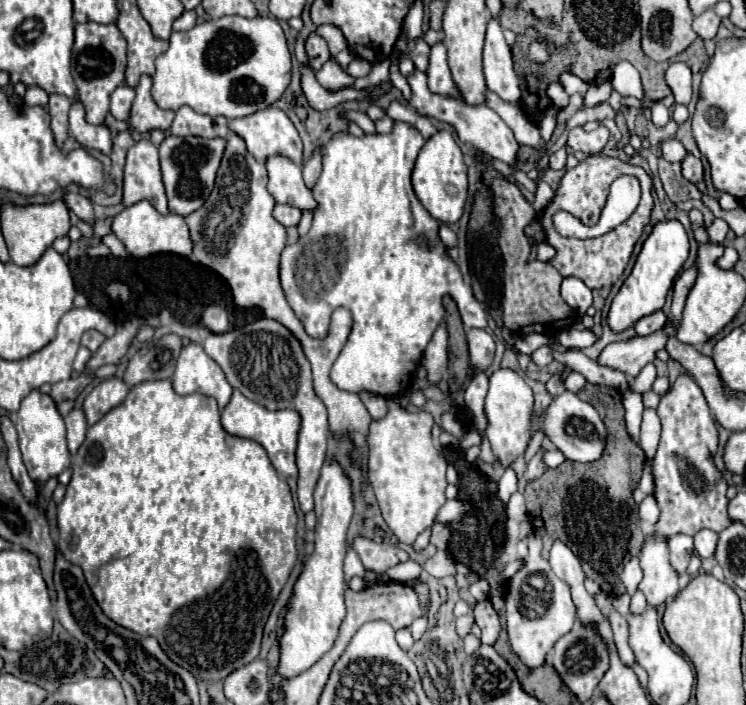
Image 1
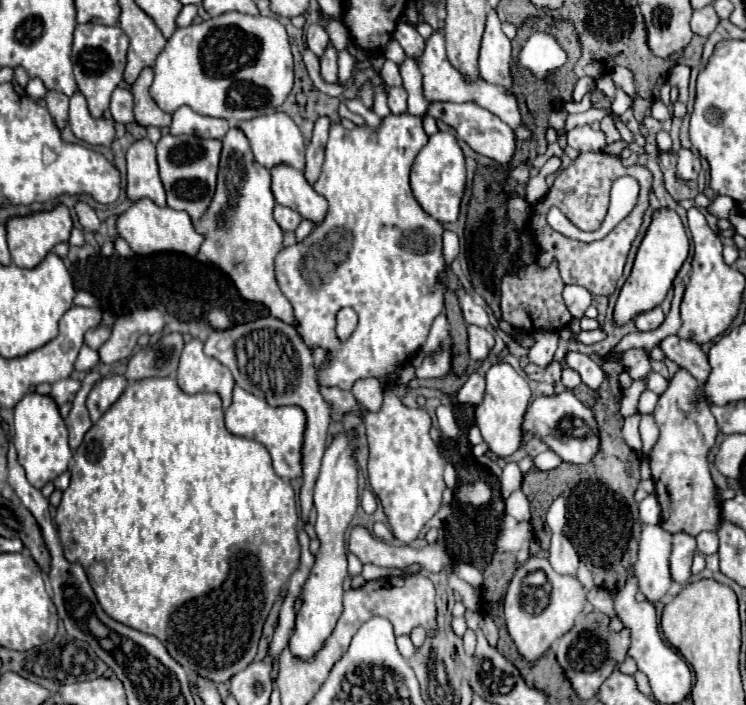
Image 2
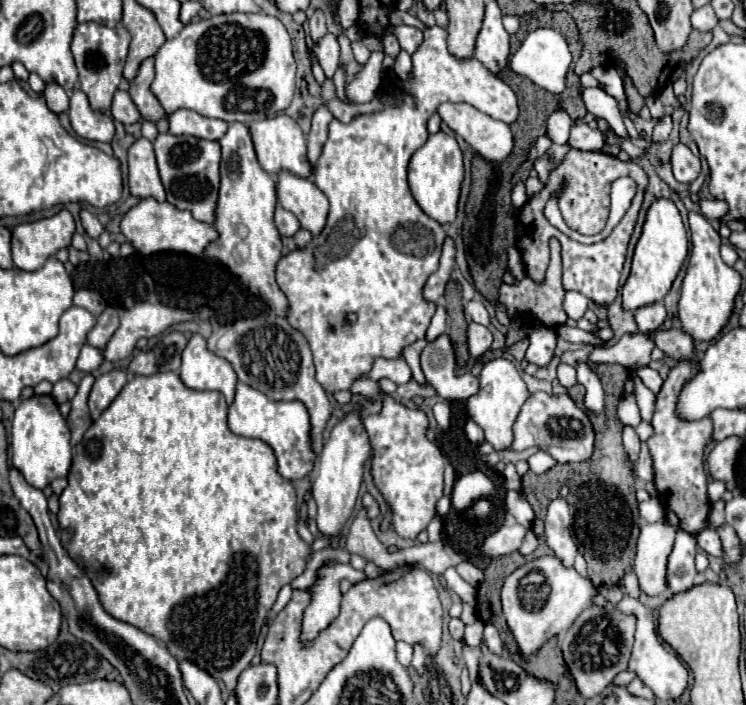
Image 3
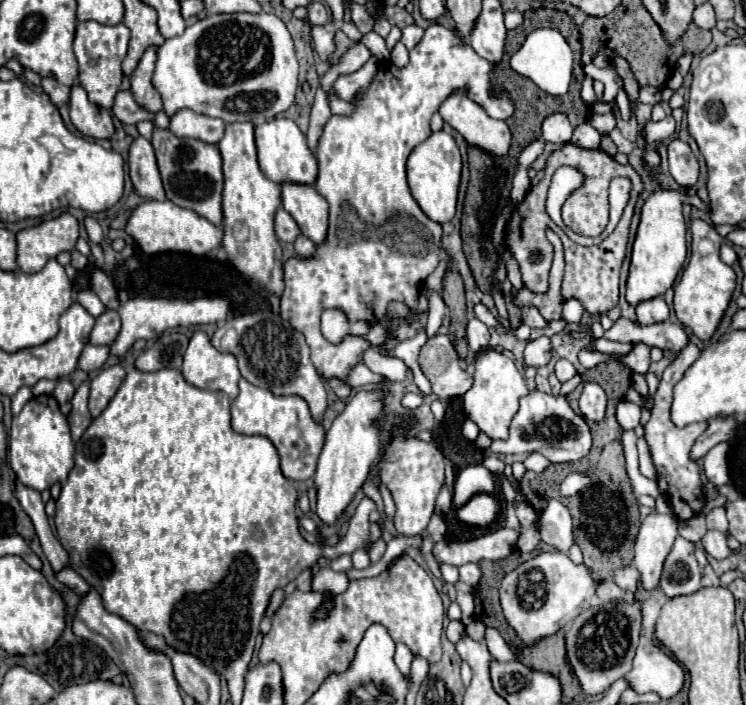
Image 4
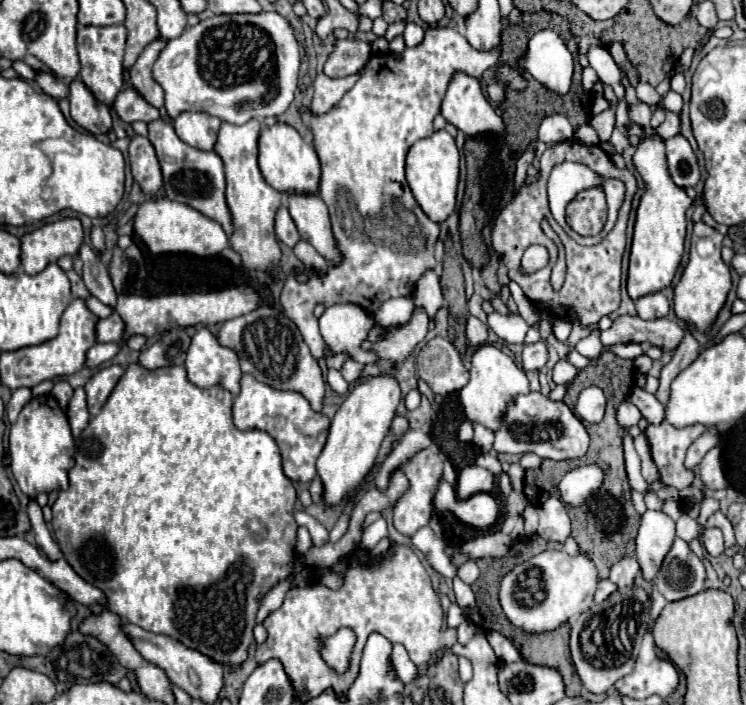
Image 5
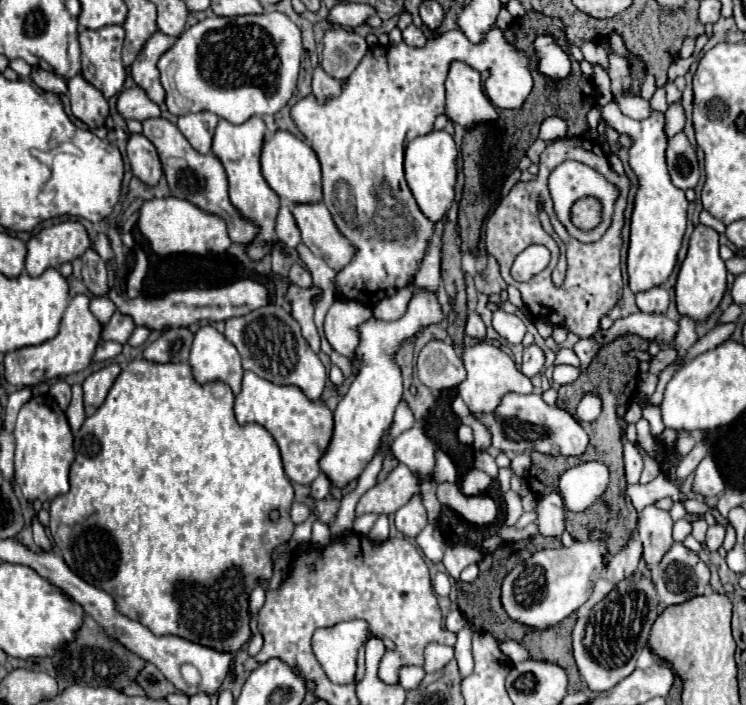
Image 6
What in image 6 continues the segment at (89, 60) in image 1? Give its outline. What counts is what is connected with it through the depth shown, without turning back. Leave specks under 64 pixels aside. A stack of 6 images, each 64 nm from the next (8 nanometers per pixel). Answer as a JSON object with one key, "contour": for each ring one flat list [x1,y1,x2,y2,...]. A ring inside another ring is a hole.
{"contour":[[104,26,98,30,80,30,82,76,102,90,106,98,118,94,126,80,126,68,120,60,124,44,122,26]]}

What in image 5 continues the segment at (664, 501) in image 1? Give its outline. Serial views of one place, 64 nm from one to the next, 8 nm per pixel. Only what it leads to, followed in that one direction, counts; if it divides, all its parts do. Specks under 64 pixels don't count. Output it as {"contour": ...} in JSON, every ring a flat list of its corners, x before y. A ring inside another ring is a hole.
{"contour":[[684,330,684,338,680,340,678,348,674,350,674,356,672,360,662,368,662,374,660,374,660,388,656,392,656,398,666,404,668,402,668,388,672,384,672,380,688,366,692,364,692,360,696,360,700,352,700,344,696,342,696,338,692,336,690,330],[666,420,660,426,648,426,646,438,650,442,652,458,658,466,660,478,664,484,674,488,688,488,694,480,694,474,684,468,684,456,688,446,704,432,702,424,692,428,672,428]]}

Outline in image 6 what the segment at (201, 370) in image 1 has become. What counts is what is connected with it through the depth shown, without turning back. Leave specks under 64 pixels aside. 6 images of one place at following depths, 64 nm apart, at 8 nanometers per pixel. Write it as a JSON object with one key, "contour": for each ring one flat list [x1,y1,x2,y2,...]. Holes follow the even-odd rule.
{"contour":[[204,324,196,332,190,352,190,366,200,384,210,380,222,380,232,388,234,394,240,392,240,382,244,374,240,354,236,346,228,342,226,336,214,326]]}

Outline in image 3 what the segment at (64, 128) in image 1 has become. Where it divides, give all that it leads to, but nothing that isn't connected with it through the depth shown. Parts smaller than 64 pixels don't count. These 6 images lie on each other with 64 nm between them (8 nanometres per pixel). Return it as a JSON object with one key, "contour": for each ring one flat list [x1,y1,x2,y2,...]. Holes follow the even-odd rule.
{"contour":[[56,82,46,84,46,88,44,88,44,98,46,98,46,104,48,104,56,114,68,110,68,94,66,94,66,90,60,88,60,84,56,84]]}

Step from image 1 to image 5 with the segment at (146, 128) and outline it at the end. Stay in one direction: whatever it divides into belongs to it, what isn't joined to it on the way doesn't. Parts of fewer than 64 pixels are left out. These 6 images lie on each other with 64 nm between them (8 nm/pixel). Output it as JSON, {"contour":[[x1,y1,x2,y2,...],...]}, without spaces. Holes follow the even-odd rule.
{"contour":[[156,38,152,44,148,44,144,48,144,52,138,56,134,66,130,68,130,80,132,80,134,88,156,108,164,106,164,90,152,78,152,66,154,66,154,62,156,62,156,58,164,46,166,46,166,40]]}

